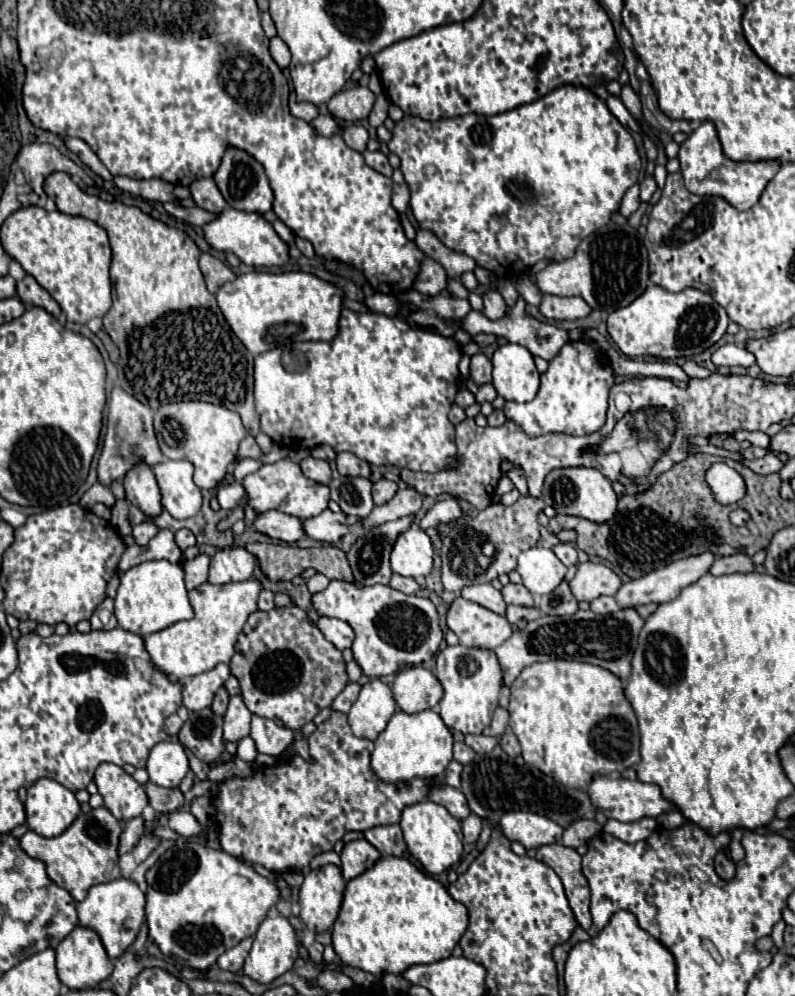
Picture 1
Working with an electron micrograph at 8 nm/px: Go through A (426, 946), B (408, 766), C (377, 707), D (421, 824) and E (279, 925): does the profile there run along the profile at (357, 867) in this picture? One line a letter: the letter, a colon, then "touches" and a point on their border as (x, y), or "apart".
A: touches (364, 870)
B: apart
C: apart
D: apart
E: apart

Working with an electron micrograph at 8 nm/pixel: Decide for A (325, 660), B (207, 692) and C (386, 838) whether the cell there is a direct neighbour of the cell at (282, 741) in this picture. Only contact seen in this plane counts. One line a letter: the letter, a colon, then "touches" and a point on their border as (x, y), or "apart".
A: touches (274, 721)
B: apart
C: apart

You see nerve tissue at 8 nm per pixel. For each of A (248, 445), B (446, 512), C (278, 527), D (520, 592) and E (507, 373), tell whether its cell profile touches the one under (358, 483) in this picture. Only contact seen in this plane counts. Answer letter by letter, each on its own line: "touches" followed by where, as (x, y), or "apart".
A: apart
B: apart
C: apart
D: apart
E: apart

